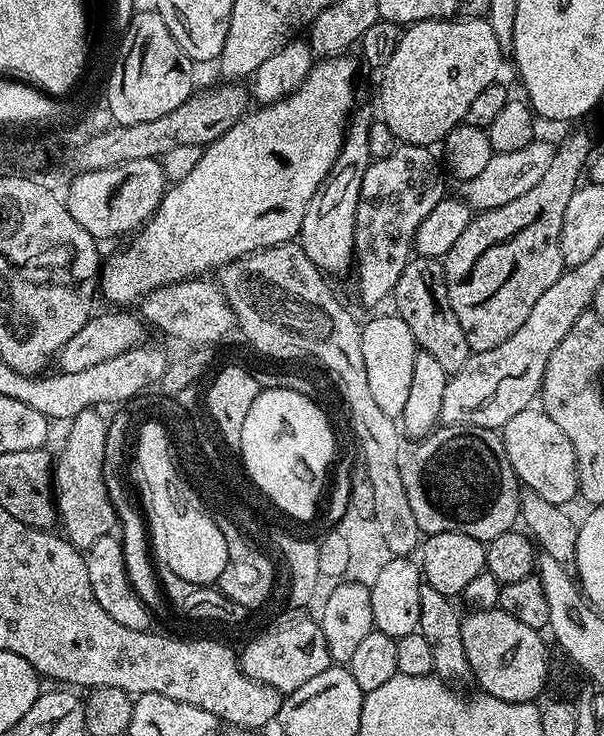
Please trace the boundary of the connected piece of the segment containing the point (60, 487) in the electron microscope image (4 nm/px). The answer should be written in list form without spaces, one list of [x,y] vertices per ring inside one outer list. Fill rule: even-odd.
[[[87,408],[67,425],[68,437],[64,440],[60,457],[55,457],[52,473],[59,527],[64,527],[63,535],[81,550],[94,546],[98,538],[113,535],[118,524],[116,510],[108,497],[104,481],[108,420],[100,412],[103,411]]]

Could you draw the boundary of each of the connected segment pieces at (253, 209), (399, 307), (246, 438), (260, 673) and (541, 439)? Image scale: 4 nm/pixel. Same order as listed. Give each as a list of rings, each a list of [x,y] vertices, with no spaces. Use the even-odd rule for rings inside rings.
[[[341,54],[313,63],[302,86],[278,102],[257,107],[257,112],[249,111],[226,134],[207,145],[194,170],[165,191],[151,220],[127,241],[129,244],[121,252],[114,253],[109,260],[107,257],[98,277],[98,288],[112,303],[109,305],[135,305],[159,287],[203,277],[211,268],[219,270],[240,256],[295,241],[310,198],[314,198],[318,186],[340,157],[344,133],[358,104],[356,62],[356,56]]]
[[[416,256],[409,260],[392,290],[390,300],[396,303],[395,315],[400,316],[406,326],[410,326],[410,334],[414,334],[417,345],[429,352],[449,374],[459,370],[468,361],[470,349],[466,334],[462,334],[458,314],[454,314],[450,306],[450,298],[446,294],[444,265],[439,259]]]
[[[266,388],[260,391],[258,398],[254,398],[254,406],[250,406],[250,414],[246,414],[246,423],[242,426],[241,460],[244,470],[251,476],[257,476],[260,484],[268,487],[268,493],[277,499],[278,506],[301,517],[317,515],[320,491],[324,488],[328,467],[336,456],[336,436],[332,433],[332,424],[315,402],[313,397],[303,396],[294,390]]]
[[[296,620],[285,628],[272,628],[256,636],[238,656],[240,669],[250,678],[266,686],[274,686],[282,694],[306,686],[310,678],[322,674],[332,663],[330,650],[326,646],[326,634],[322,634],[319,623],[312,620]]]
[[[533,406],[514,414],[514,418],[510,418],[510,422],[503,426],[502,439],[506,458],[510,458],[516,479],[525,489],[542,494],[546,502],[561,506],[568,506],[572,499],[577,499],[574,446],[570,446],[570,438],[562,434],[562,430],[544,413],[543,408]]]

